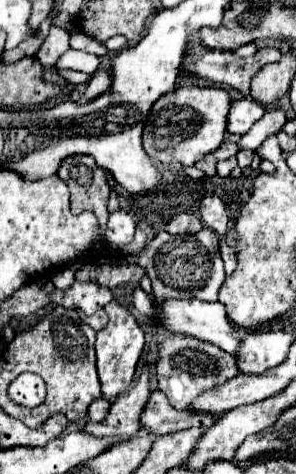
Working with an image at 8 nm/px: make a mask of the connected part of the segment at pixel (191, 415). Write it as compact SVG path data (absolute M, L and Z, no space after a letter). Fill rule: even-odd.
M152 390L150 396L150 404L148 408L144 408L144 416L142 416L142 426L152 432L152 434L172 434L172 432L180 432L180 430L188 430L188 428L210 428L214 422L218 420L216 414L208 414L208 412L200 412L200 410L192 410L192 408L184 408L184 410L176 410L164 392L160 390Z

